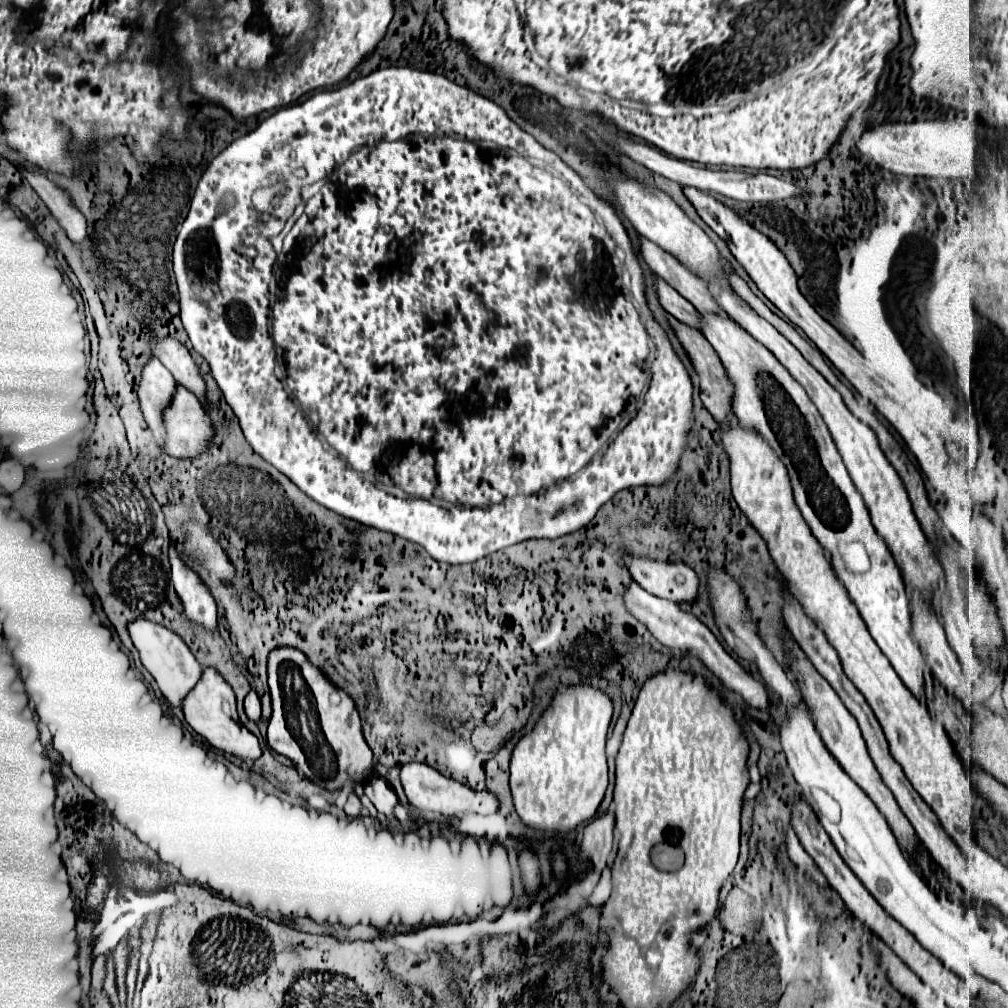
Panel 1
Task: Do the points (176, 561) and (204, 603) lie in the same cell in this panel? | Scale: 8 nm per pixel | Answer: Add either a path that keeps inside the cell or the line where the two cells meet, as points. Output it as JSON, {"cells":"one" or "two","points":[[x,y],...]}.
{"cells":"one","points":[[186,584]]}

